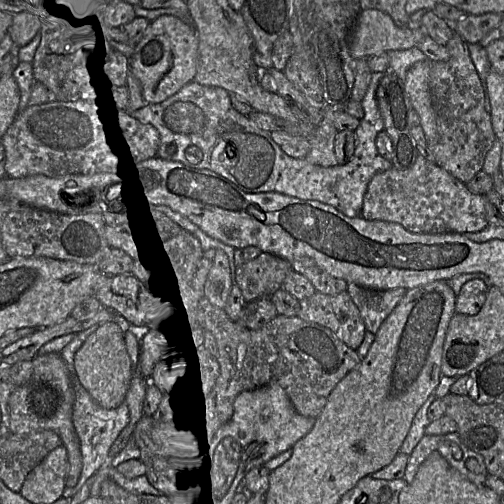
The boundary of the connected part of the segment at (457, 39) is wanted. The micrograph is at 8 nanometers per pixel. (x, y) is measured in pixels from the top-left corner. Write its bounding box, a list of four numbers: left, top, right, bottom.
[427,32,496,184]

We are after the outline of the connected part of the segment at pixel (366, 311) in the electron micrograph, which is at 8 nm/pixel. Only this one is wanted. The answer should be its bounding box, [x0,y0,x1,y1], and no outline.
[346,283,408,335]

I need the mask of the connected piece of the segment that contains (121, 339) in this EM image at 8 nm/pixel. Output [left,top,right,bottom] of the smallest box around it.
[74,321,134,409]

